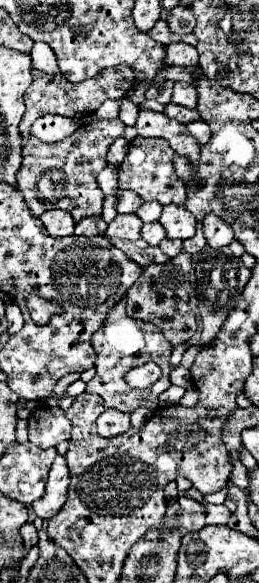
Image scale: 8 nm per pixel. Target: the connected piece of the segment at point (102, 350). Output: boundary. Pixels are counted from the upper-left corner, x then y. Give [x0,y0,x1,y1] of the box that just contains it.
[87,299,173,411]

